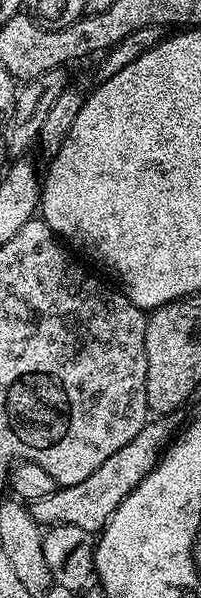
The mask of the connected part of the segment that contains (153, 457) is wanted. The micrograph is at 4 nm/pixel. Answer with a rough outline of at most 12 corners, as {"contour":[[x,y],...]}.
{"contour":[[146,426],[80,484],[32,504],[38,525],[93,535],[152,472],[179,429]]}

